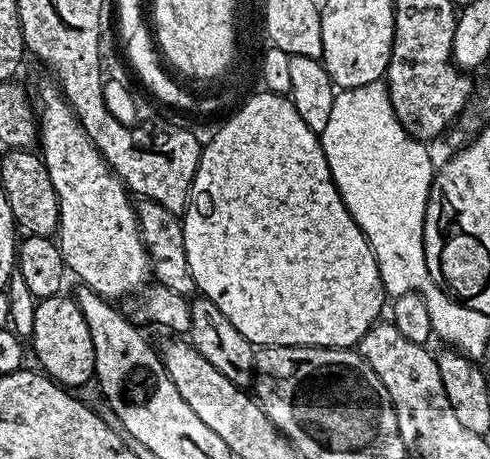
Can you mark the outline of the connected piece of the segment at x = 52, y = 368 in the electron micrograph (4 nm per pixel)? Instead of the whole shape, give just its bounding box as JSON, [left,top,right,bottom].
[30,293,96,389]

